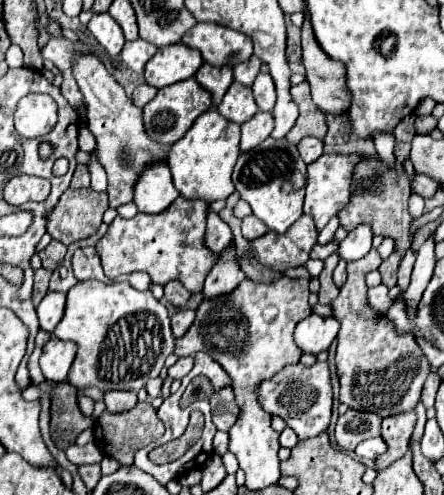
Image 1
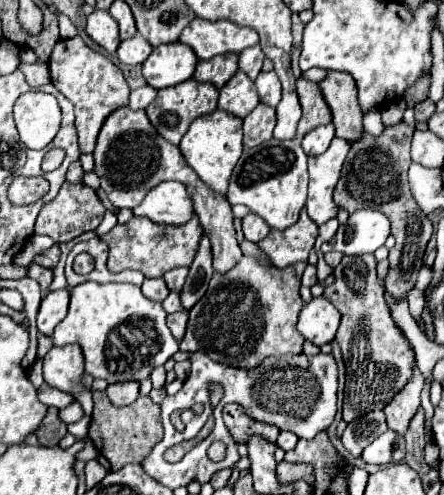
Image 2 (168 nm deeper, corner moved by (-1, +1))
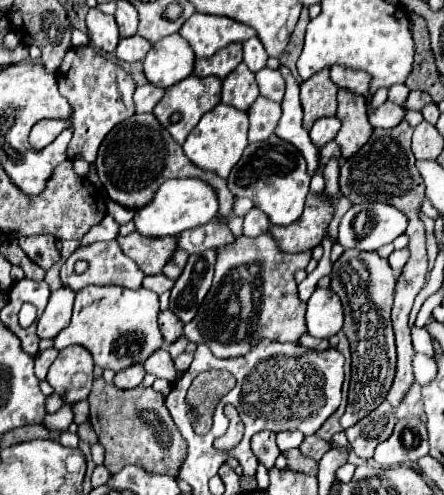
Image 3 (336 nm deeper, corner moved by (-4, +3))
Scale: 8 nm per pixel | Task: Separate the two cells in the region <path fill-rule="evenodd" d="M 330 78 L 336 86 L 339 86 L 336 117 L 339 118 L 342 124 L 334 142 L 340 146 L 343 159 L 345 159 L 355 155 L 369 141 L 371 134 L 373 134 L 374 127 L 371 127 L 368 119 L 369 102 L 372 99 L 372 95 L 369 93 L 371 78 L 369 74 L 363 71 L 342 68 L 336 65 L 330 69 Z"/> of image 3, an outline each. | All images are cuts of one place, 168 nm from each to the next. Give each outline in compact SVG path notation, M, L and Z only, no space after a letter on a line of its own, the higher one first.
M335 65L330 69L330 78L336 86L355 92L355 94L360 94L360 96L364 96L367 101L371 101L372 95L369 93L371 78L369 74Z
M339 87L336 117L341 122L334 142L340 146L343 159L355 155L373 134L368 119L369 101L360 94Z

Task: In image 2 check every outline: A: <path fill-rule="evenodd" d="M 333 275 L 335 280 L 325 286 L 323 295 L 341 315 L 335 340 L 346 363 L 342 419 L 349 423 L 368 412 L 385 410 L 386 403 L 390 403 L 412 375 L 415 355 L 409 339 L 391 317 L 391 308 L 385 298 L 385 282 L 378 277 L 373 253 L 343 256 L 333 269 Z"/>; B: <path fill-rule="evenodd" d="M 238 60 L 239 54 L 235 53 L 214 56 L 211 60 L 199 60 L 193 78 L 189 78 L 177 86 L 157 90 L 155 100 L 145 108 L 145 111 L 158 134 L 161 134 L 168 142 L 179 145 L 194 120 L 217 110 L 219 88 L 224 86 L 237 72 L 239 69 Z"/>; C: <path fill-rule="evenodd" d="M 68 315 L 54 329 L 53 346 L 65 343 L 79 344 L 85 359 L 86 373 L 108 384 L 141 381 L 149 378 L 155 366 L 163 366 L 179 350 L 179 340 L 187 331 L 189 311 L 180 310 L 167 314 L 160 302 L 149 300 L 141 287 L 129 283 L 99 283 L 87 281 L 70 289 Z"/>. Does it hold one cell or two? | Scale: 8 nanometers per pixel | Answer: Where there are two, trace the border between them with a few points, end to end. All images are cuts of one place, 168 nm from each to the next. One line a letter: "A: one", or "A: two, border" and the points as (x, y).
A: one
B: two, border (193, 76), (197, 81), (211, 82), (218, 89)
C: two, border (167, 314), (165, 316), (165, 323), (169, 332), (178, 341)

